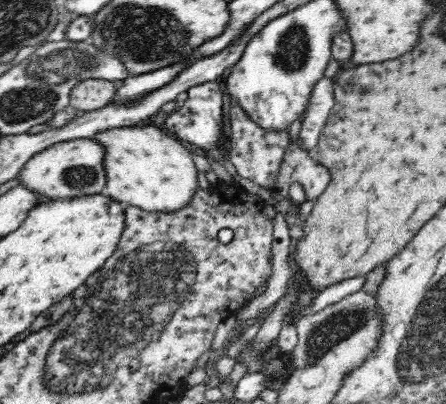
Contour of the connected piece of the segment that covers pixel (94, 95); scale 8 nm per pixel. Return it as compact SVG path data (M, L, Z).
M86 79L72 90L70 108L81 112L102 109L114 101L121 83L122 80Z

